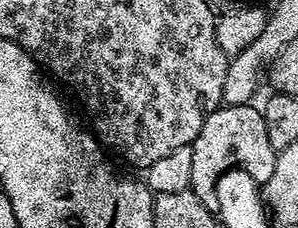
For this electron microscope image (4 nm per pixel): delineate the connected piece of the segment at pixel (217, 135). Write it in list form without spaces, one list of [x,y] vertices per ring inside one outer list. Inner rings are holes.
[[[254,104],[245,106],[221,105],[212,111],[200,136],[192,144],[192,180],[190,190],[208,207],[215,205],[217,181],[230,169],[244,169],[257,180],[267,180],[274,171],[276,152],[268,140],[261,109]]]

